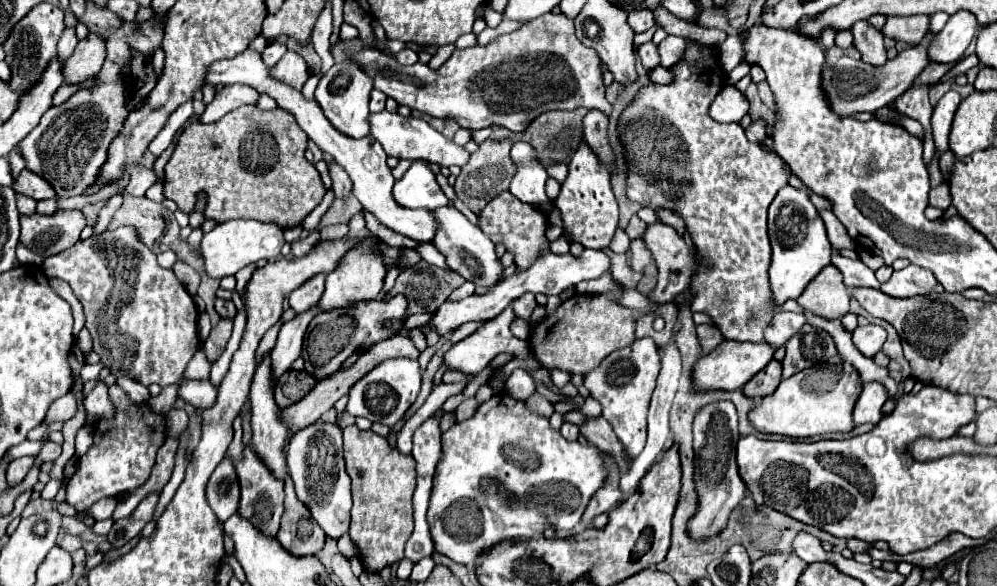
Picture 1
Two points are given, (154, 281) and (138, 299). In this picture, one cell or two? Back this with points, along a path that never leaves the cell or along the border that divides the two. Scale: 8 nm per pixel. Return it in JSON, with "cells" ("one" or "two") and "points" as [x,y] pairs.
{"cells":"one","points":[[152,295]]}

